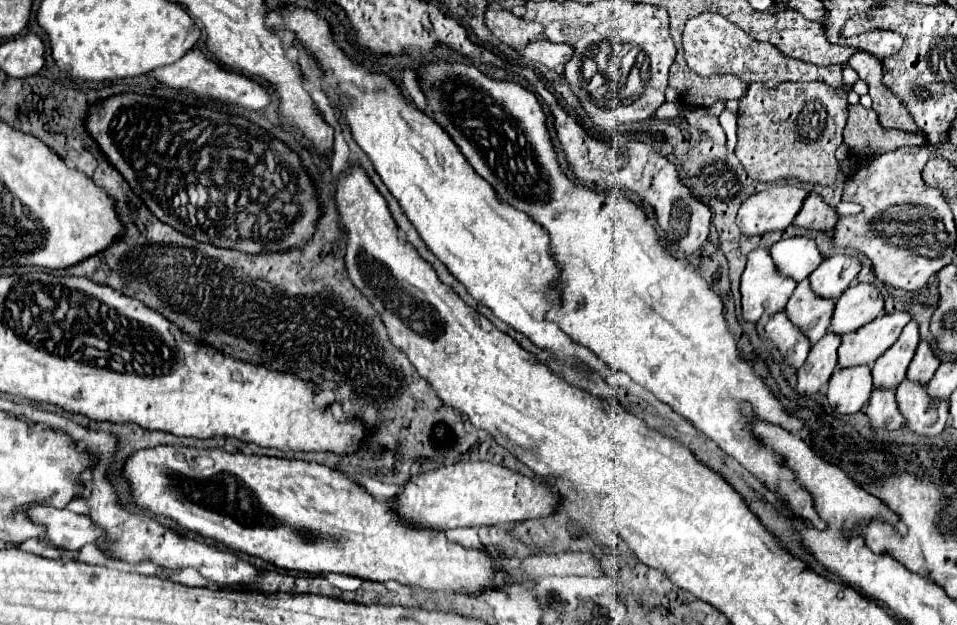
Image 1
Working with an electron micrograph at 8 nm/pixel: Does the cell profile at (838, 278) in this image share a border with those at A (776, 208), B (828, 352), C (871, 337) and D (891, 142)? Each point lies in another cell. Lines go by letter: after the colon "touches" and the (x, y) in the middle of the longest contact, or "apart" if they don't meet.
A: apart
B: apart
C: apart
D: apart

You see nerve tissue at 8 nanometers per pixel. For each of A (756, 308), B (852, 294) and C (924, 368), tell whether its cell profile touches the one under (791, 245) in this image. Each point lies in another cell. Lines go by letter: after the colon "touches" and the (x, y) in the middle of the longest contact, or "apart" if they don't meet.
A: touches (778, 270)
B: apart
C: apart

